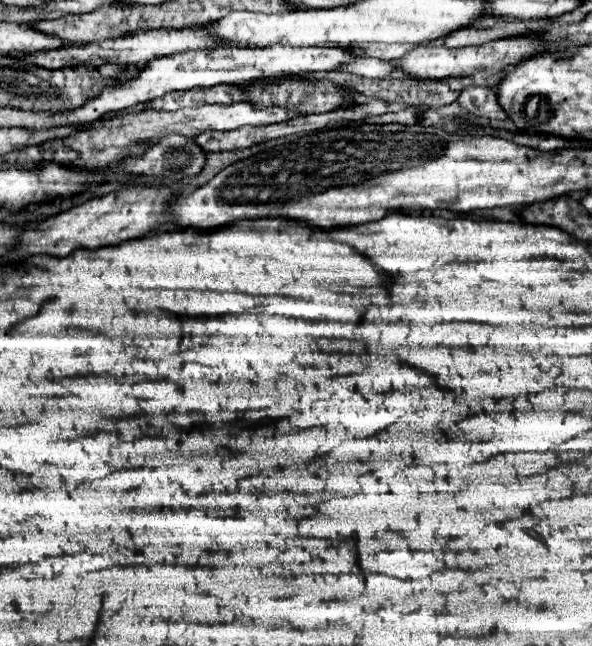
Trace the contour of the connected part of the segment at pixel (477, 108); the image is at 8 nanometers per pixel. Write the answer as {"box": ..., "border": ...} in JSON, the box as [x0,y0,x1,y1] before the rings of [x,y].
{"box":[458,86,506,120],"border":[[[470,86],[466,90],[460,92],[458,96],[458,104],[474,114],[474,116],[480,116],[480,118],[498,118],[498,120],[504,120],[506,114],[504,110],[498,106],[498,100],[496,100],[496,94],[494,90],[490,88],[482,88],[482,86]]]}

